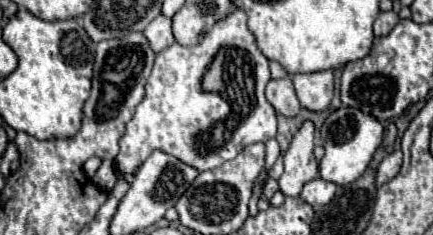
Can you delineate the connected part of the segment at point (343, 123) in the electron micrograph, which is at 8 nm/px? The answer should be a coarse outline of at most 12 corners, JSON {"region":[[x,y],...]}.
{"region":[[354,107],[320,129],[320,177],[356,181],[382,143],[384,125]]}

